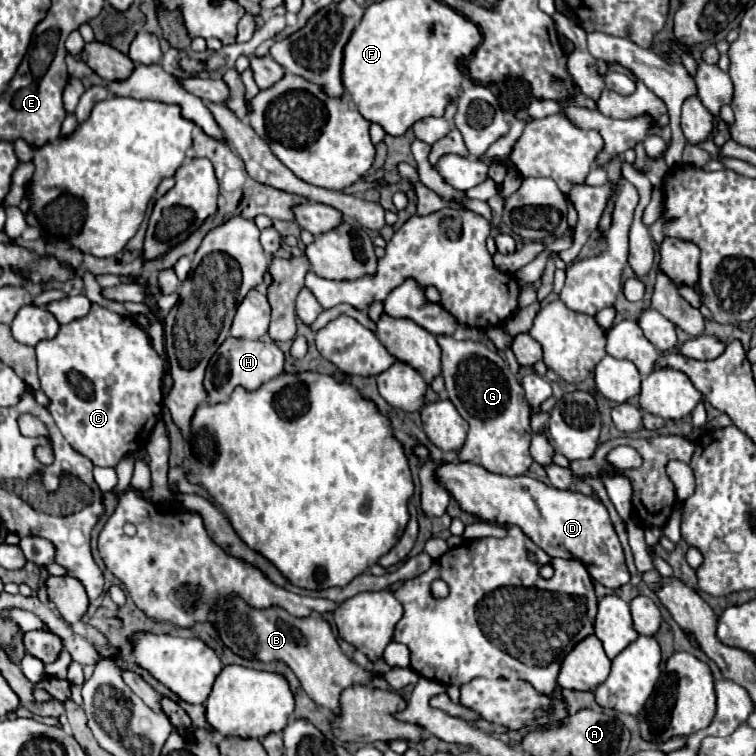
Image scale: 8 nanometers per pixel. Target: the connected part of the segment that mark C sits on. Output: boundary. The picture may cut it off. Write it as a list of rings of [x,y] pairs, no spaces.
[[[92,304],[86,316],[60,326],[52,340],[38,342],[36,358],[42,390],[50,398],[48,410],[74,450],[88,456],[94,466],[114,468],[120,458],[142,448],[160,418],[164,368],[162,358],[150,346],[148,334],[136,324],[134,318],[120,316],[104,306]]]

